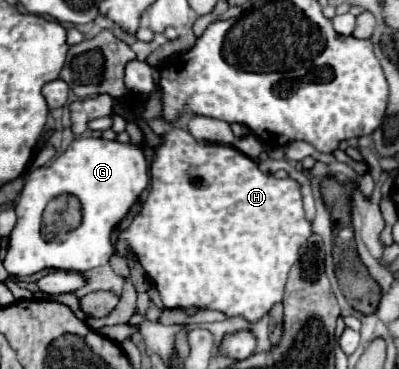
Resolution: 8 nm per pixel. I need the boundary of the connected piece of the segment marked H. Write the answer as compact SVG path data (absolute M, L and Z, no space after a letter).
M179 127L167 131L161 137L161 145L155 149L155 155L153 155L149 171L151 171L151 191L149 191L149 197L143 203L141 213L131 221L131 225L125 231L119 233L119 239L115 243L115 253L121 255L121 257L127 257L129 253L133 253L137 257L137 261L145 269L147 277L151 279L151 283L155 283L157 291L161 293L161 301L163 301L163 305L167 309L177 309L177 307L179 309L185 309L185 307L213 309L213 311L225 313L227 317L243 317L249 323L257 323L265 313L269 313L273 309L273 305L283 301L287 275L289 275L293 263L299 257L301 245L311 237L311 223L305 217L301 187L299 187L299 183L295 179L291 179L291 177L277 179L271 173L263 173L251 157L243 155L235 147L217 145L217 143L199 143L185 129L179 129Z

